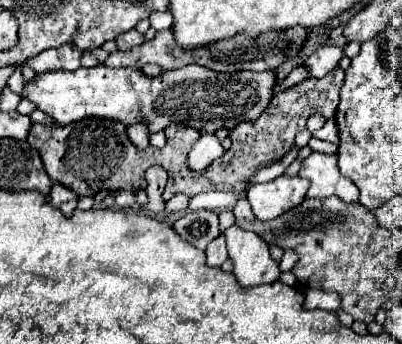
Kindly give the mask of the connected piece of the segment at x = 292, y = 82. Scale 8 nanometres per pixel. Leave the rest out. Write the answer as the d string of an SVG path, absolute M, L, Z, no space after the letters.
M298 66L298 68L294 68L278 86L282 88L282 90L286 90L286 88L292 88L292 86L296 86L296 84L300 84L302 80L306 80L306 76L308 76L308 70L304 68L304 66Z

